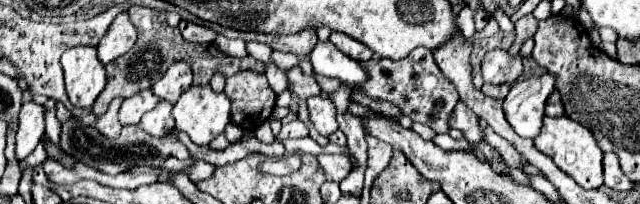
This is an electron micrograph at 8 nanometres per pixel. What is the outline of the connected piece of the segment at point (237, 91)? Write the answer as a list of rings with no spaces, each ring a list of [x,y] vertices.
[[[239,71],[227,77],[225,95],[231,99],[233,123],[255,131],[275,109],[275,91],[265,73]]]

